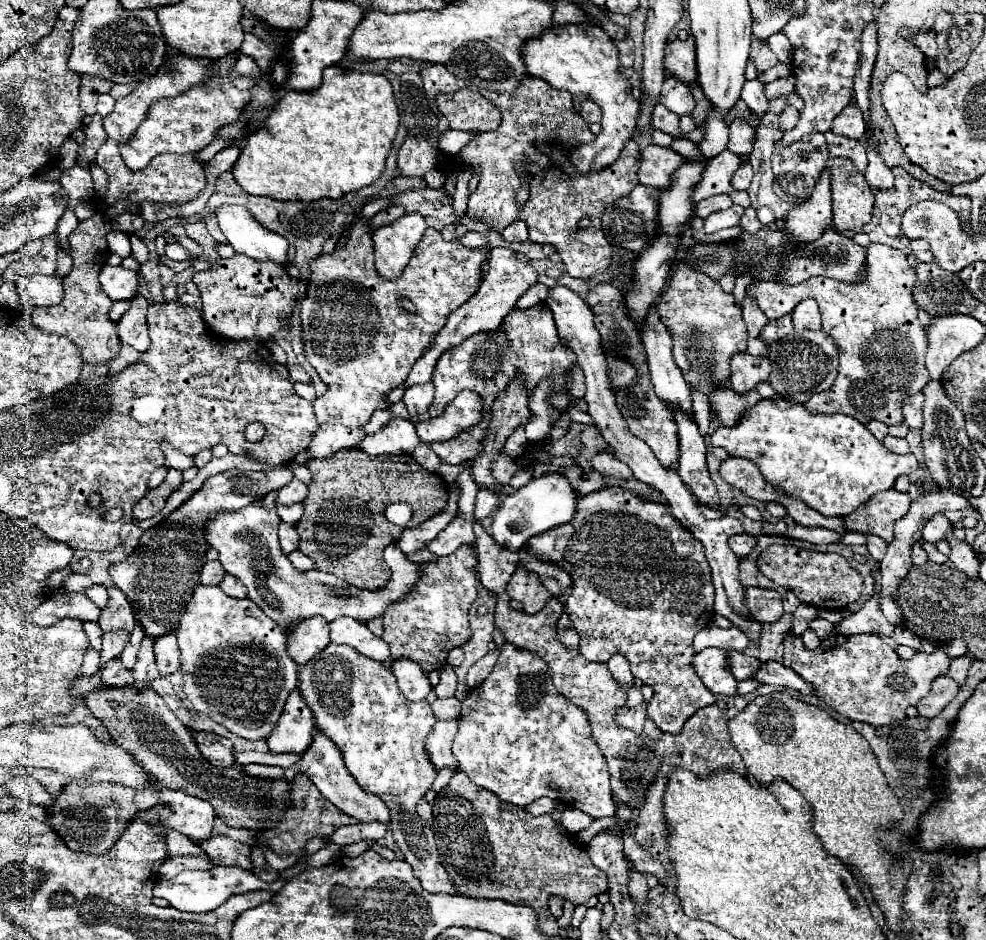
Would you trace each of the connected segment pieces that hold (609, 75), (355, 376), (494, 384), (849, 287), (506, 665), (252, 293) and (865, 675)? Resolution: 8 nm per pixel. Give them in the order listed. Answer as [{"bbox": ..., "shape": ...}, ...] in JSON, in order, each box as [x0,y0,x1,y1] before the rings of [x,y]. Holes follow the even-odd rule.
[{"bbox":[521,22,639,172],"shape":[[[589,22],[549,26],[539,36],[529,38],[521,48],[521,58],[529,76],[543,78],[559,90],[567,90],[573,96],[593,98],[601,110],[601,132],[593,142],[581,144],[571,152],[571,162],[579,172],[599,172],[609,168],[629,142],[639,116],[639,102],[631,94],[631,84],[621,76],[619,54],[613,40],[599,26]]]},{"bbox":[301,218,490,428],"shape":[[[369,218],[355,220],[343,250],[321,254],[309,264],[311,276],[307,280],[307,296],[301,302],[301,340],[307,360],[317,370],[321,380],[329,386],[329,390],[313,402],[317,424],[361,428],[369,422],[375,410],[387,410],[387,394],[407,380],[411,366],[423,354],[431,336],[435,336],[445,326],[445,320],[453,310],[457,310],[477,292],[481,260],[490,251],[489,247],[469,250],[459,240],[449,242],[441,236],[439,230],[427,228],[425,236],[415,246],[403,274],[395,280],[385,280],[375,270],[369,222]],[[401,298],[409,298],[417,306],[417,312],[407,312],[401,306]]]},{"bbox":[429,304,573,416],"shape":[[[537,304],[527,310],[513,308],[501,324],[501,330],[493,332],[479,332],[469,336],[465,342],[461,342],[455,348],[449,348],[439,358],[435,372],[433,372],[433,384],[435,384],[435,398],[429,406],[431,416],[443,414],[447,402],[455,398],[461,390],[477,392],[484,403],[492,405],[501,390],[509,386],[511,380],[523,378],[525,380],[525,392],[527,396],[533,394],[537,384],[545,378],[553,378],[551,388],[557,394],[563,394],[563,374],[573,366],[573,352],[561,344],[557,338],[557,328],[553,322],[553,314],[549,306]]]},{"bbox":[746,244,931,426],"shape":[[[869,244],[867,246],[867,280],[861,284],[847,284],[833,278],[809,278],[803,284],[775,284],[775,282],[759,282],[750,284],[746,292],[755,296],[759,308],[765,312],[769,320],[777,320],[792,313],[795,306],[805,298],[815,298],[821,308],[823,316],[823,330],[835,338],[839,344],[839,374],[835,384],[827,392],[819,392],[805,402],[805,408],[811,414],[847,414],[861,424],[867,424],[871,418],[885,422],[887,426],[903,422],[903,402],[907,394],[919,392],[931,376],[925,368],[925,350],[927,350],[927,336],[923,334],[923,326],[917,320],[917,304],[913,300],[913,284],[917,280],[915,270],[909,266],[905,252],[899,252],[885,244]]]},{"bbox":[453,642,615,818],"shape":[[[505,642],[491,674],[475,688],[469,690],[467,698],[461,702],[459,732],[453,740],[453,756],[457,758],[461,770],[481,788],[493,792],[497,798],[527,806],[537,798],[553,798],[561,804],[573,806],[591,818],[615,816],[615,802],[609,788],[607,762],[601,750],[595,746],[591,726],[585,714],[563,698],[549,676],[549,666],[533,652]]]},{"bbox":[193,254,303,341],"shape":[[[241,254],[217,260],[209,270],[195,274],[193,282],[199,288],[203,320],[208,328],[215,334],[221,334],[222,338],[233,341],[247,338],[269,340],[277,330],[287,328],[303,288],[299,280],[289,278],[285,266],[271,260],[255,262]]]},{"bbox":[783,634,951,726],"shape":[[[791,634],[785,636],[783,644],[783,666],[795,670],[803,680],[811,682],[833,710],[871,726],[887,726],[903,720],[905,710],[927,696],[933,678],[945,676],[951,664],[951,658],[943,648],[935,650],[933,654],[917,652],[911,660],[901,660],[895,650],[877,634],[831,636],[823,640],[817,650],[807,650],[801,638]]]}]

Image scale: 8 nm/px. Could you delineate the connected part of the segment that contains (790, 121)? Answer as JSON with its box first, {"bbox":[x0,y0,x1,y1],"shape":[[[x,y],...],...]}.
{"bbox":[779,106,799,132],"shape":[[[785,106],[783,108],[783,112],[781,112],[781,116],[779,116],[779,130],[783,130],[783,132],[787,132],[787,130],[791,130],[793,126],[795,126],[795,122],[799,120],[799,112],[793,108],[793,106]]]}

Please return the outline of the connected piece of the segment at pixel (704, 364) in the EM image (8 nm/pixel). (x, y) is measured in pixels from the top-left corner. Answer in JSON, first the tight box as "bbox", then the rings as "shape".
{"bbox":[657,260,747,396],"shape":[[[683,260],[675,268],[657,312],[671,334],[673,358],[681,368],[687,386],[705,396],[709,396],[713,388],[725,386],[731,376],[731,356],[747,350],[747,326],[733,294],[725,292],[717,280]]]}

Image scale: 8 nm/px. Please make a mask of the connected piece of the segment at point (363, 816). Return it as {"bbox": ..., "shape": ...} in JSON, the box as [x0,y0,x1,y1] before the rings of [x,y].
{"bbox":[284,730,389,824],"shape":[[[315,730],[315,738],[313,738],[311,746],[305,750],[301,760],[297,764],[293,764],[291,768],[287,768],[284,776],[291,782],[297,772],[309,776],[309,780],[319,788],[319,792],[329,802],[333,802],[341,812],[357,818],[359,822],[383,822],[383,824],[389,822],[387,806],[383,806],[383,802],[379,798],[375,798],[373,794],[367,794],[367,792],[359,790],[359,786],[355,786],[355,780],[347,774],[347,768],[343,766],[343,756],[339,754],[339,748],[329,738],[323,738],[323,734],[319,734],[317,730]]]}

